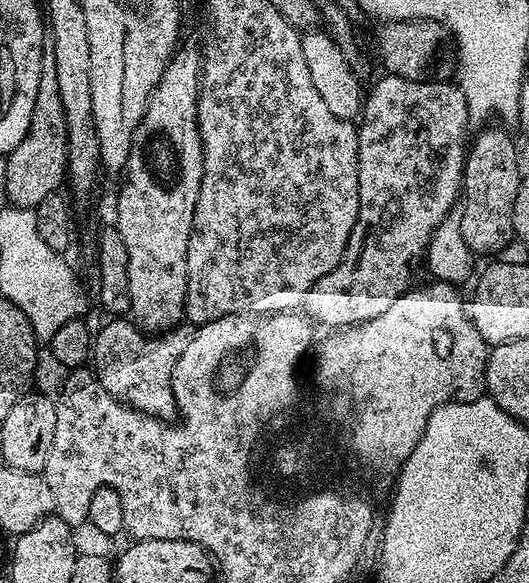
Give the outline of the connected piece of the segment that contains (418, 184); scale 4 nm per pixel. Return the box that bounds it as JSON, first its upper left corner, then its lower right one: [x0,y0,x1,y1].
[301,74,469,329]

